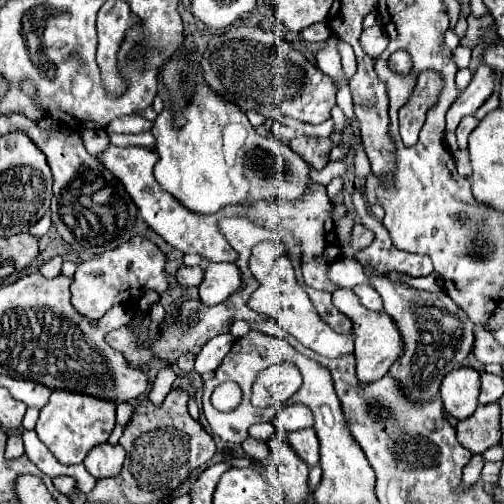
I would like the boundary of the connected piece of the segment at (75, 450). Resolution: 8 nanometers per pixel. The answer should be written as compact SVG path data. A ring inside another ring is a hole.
M57 388L45 408L41 408L35 432L61 464L81 464L87 454L85 446L93 448L95 444L107 442L107 438L111 436L115 424L115 408L117 404L113 404L111 400L97 400L81 392L61 392Z

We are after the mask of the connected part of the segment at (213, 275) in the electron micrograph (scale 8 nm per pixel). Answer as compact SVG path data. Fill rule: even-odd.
M211 262L205 268L205 278L199 286L201 302L213 306L225 302L229 296L237 294L243 288L241 272L235 264L215 264Z

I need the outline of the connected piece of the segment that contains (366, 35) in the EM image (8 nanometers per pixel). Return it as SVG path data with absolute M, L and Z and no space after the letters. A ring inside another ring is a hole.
M373 26L361 34L363 50L367 50L371 56L379 56L387 48L387 36L383 26Z

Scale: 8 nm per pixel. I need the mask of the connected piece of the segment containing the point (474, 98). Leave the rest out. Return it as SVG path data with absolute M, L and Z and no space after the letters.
M481 64L477 72L473 74L471 84L457 96L455 104L447 112L447 132L455 132L459 120L467 114L475 114L475 110L491 96L495 88L495 72L493 68L487 68L487 64Z

